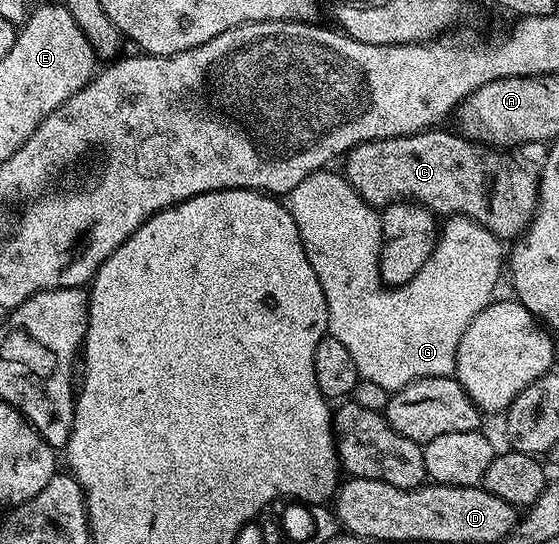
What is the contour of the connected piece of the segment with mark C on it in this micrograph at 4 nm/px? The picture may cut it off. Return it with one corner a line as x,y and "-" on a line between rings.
431,127
420,133
409,133
407,137
385,137
379,141
365,141
354,146
344,157
344,176
347,183
356,190
359,197
375,207
405,201
423,205
435,215
446,213
445,215
472,219
503,243
510,243
521,237
538,207
539,178
535,170
533,173
532,170
517,165
512,158
502,154
505,152
487,151
481,144
442,128

